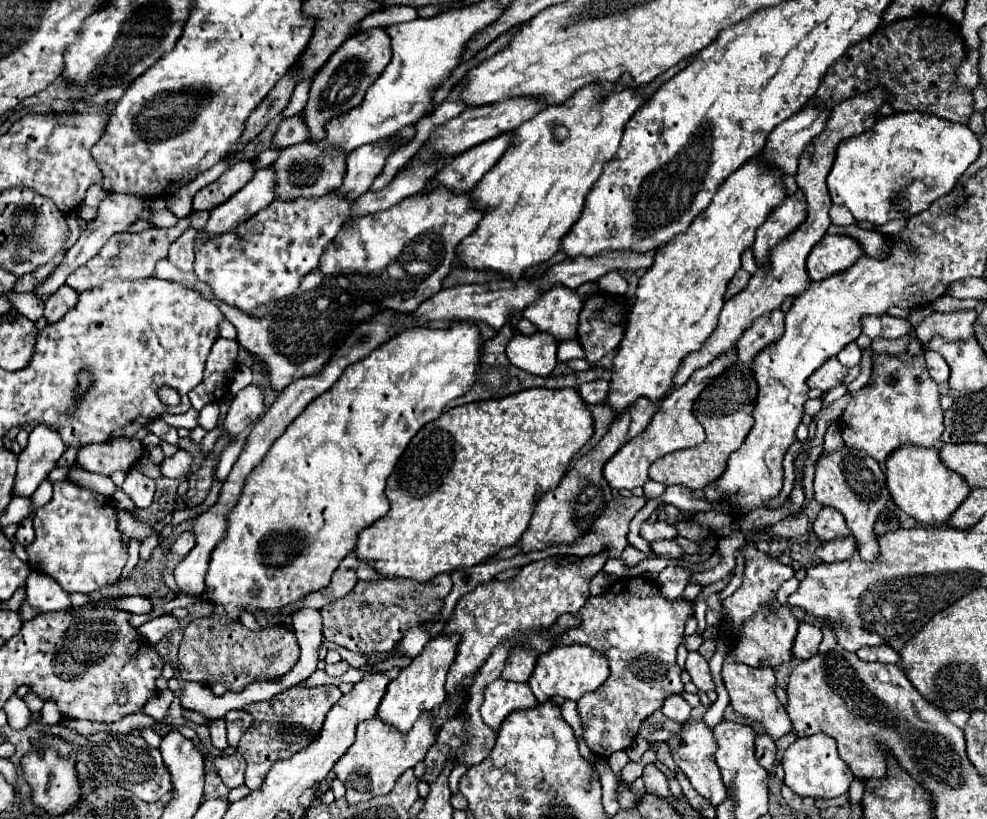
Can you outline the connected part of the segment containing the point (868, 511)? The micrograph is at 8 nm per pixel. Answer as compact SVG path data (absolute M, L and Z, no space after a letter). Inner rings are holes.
M838 448L834 452L824 452L816 462L814 476L814 500L840 510L848 522L852 536L858 542L858 550L862 560L872 562L878 558L878 542L874 534L874 522L884 508L890 492L886 488L886 476L882 466L866 452L858 452L856 448Z

